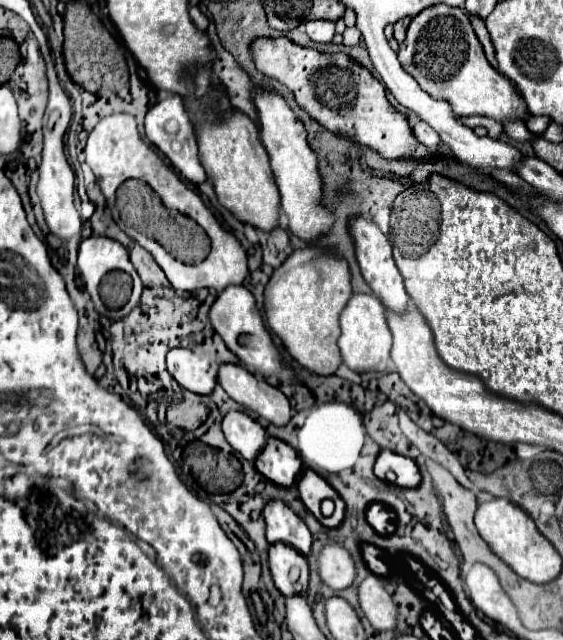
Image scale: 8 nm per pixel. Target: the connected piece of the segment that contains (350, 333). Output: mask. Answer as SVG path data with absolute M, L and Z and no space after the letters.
M353 294L347 306L341 312L341 336L339 336L339 348L343 362L353 372L383 372L389 362L389 350L391 350L391 330L387 326L385 318L385 306L381 300L373 294Z

